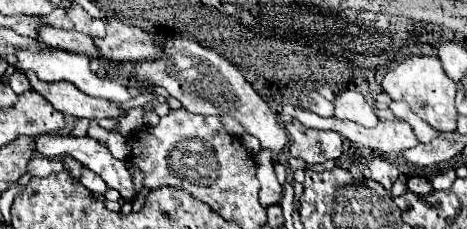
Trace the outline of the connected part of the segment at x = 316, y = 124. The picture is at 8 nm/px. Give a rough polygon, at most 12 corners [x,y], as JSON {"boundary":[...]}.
{"boundary":[[297,108],[307,128],[335,130],[351,142],[383,152],[417,146],[405,120],[385,120],[375,128],[351,120],[323,118]]}

